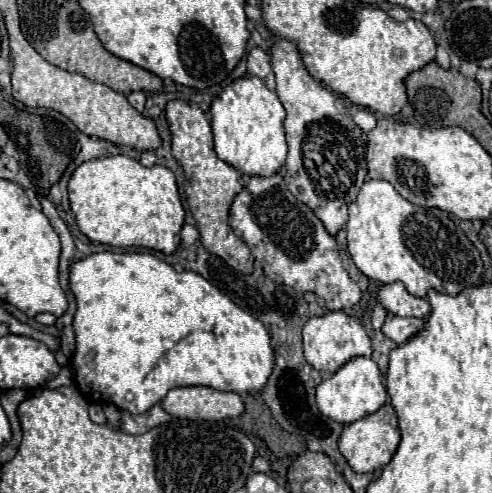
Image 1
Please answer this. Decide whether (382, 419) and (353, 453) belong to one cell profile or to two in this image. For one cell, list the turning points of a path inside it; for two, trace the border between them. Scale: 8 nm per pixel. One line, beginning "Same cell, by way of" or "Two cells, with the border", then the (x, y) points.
Same cell, by way of (364, 443)

